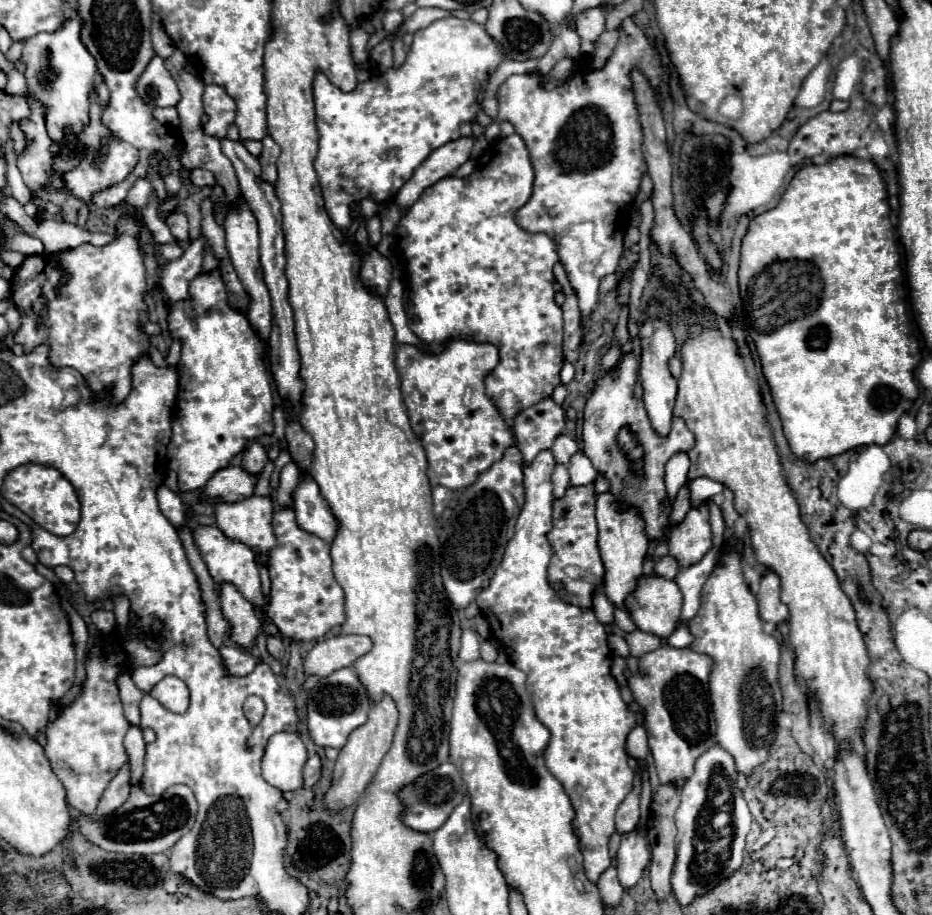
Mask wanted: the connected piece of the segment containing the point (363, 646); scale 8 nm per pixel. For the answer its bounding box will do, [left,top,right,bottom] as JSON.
[304,634,372,678]

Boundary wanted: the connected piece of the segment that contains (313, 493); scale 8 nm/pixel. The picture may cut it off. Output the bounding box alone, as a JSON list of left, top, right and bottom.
[294,478,338,542]

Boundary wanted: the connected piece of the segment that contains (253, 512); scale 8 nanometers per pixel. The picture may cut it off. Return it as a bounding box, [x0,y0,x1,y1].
[216,496,276,562]

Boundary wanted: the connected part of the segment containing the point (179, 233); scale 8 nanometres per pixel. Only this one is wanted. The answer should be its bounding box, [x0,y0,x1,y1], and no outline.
[166,212,188,240]

